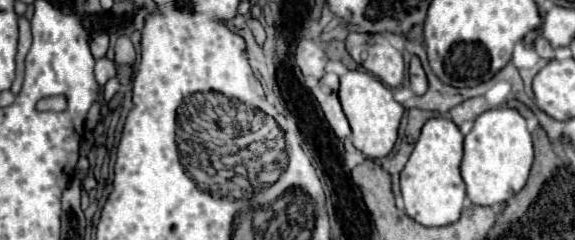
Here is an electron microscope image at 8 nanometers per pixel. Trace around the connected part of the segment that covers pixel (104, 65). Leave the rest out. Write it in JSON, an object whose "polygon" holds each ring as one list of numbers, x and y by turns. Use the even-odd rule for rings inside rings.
{"polygon":[[104,57,104,59,96,61,96,71,94,73,96,73,98,85,106,85,106,81,116,75,116,67,114,67,114,63,110,59]]}

